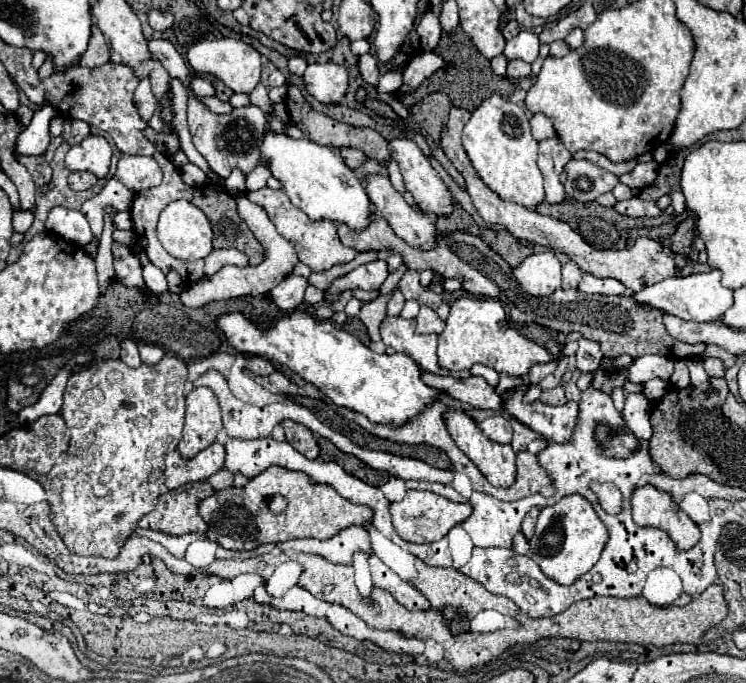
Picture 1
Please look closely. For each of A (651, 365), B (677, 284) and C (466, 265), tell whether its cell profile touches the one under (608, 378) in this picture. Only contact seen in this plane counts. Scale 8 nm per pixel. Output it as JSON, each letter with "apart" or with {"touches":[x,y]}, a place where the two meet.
{"A":{"touches":[628,369]},"B":"apart","C":{"touches":[620,354]}}

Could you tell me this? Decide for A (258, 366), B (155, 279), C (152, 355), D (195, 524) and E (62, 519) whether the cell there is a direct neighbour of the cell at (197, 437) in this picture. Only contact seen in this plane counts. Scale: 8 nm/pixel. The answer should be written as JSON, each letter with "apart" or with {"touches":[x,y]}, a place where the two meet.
{"A":"apart","B":"apart","C":"apart","D":"apart","E":{"touches":[183,422]}}

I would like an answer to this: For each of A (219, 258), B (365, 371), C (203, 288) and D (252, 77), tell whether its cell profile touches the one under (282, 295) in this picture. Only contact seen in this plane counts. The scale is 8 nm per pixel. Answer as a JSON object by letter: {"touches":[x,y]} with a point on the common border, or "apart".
{"A":"apart","B":{"touches":[291,311]},"C":{"touches":[278,283]},"D":"apart"}

